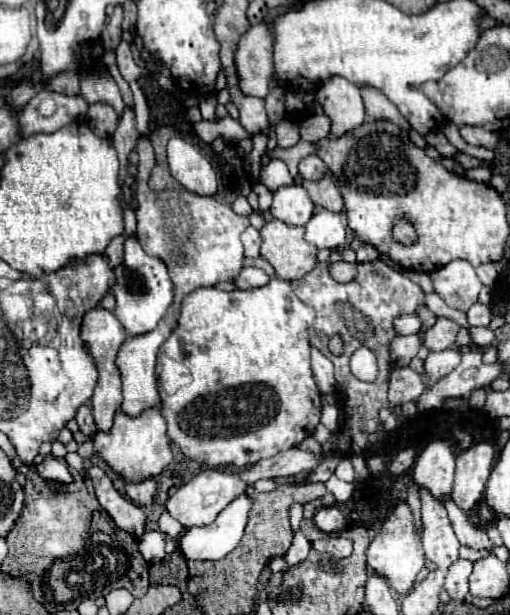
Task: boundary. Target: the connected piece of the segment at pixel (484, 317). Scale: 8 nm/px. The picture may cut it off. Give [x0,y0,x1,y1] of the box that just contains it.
[468,302,492,326]

